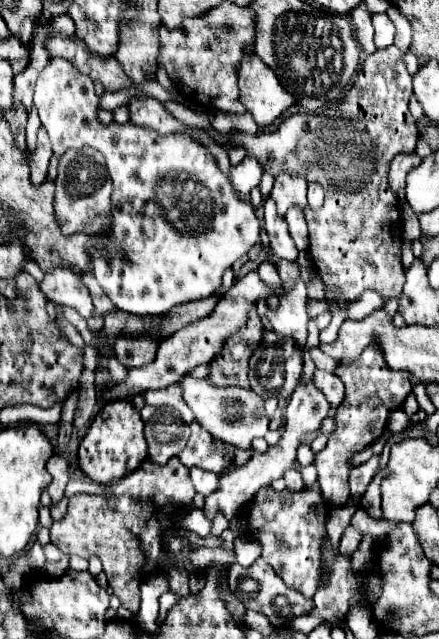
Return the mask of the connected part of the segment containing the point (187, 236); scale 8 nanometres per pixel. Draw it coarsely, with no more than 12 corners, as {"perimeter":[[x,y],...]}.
{"perimeter":[[55,57],[33,103],[55,153],[113,177],[87,249],[121,311],[209,297],[259,219],[205,145],[101,125]]}

